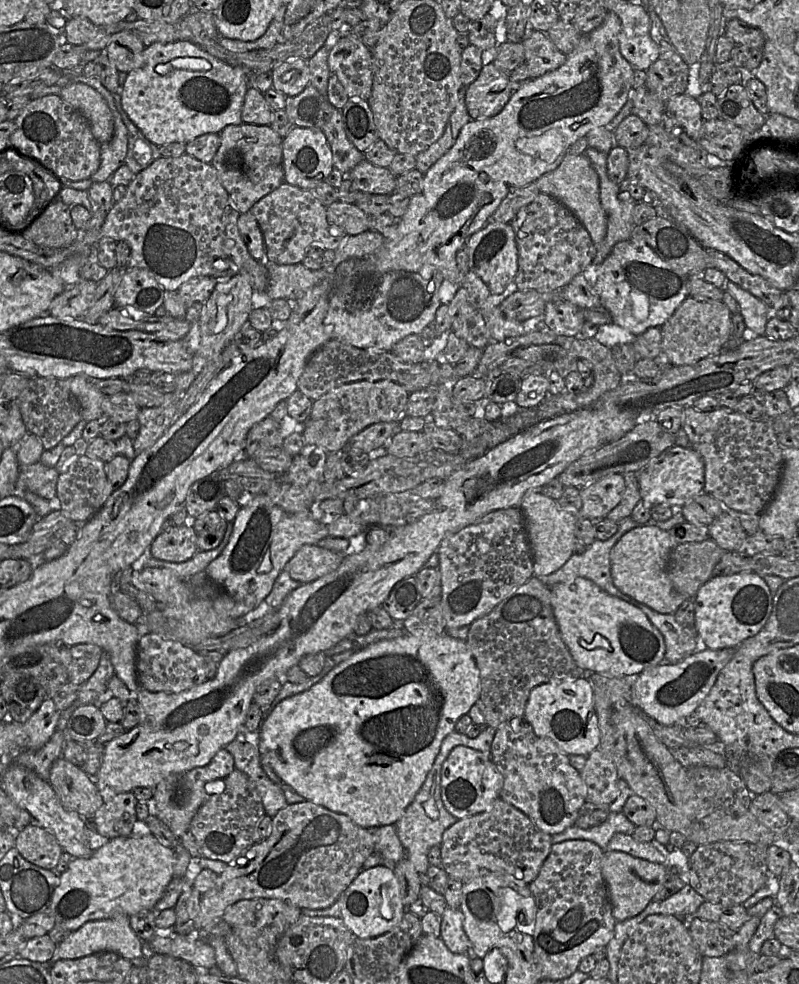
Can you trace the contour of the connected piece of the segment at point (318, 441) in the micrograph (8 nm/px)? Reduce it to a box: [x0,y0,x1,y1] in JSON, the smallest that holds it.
[301,380,408,453]

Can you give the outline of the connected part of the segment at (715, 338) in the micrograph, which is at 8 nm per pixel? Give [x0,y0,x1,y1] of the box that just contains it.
[661,296,732,365]

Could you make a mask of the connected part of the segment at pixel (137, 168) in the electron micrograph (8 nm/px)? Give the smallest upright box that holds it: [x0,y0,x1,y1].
[117,105,162,175]

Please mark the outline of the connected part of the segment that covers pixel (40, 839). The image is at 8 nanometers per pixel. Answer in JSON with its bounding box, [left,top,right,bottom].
[15,822,63,870]

